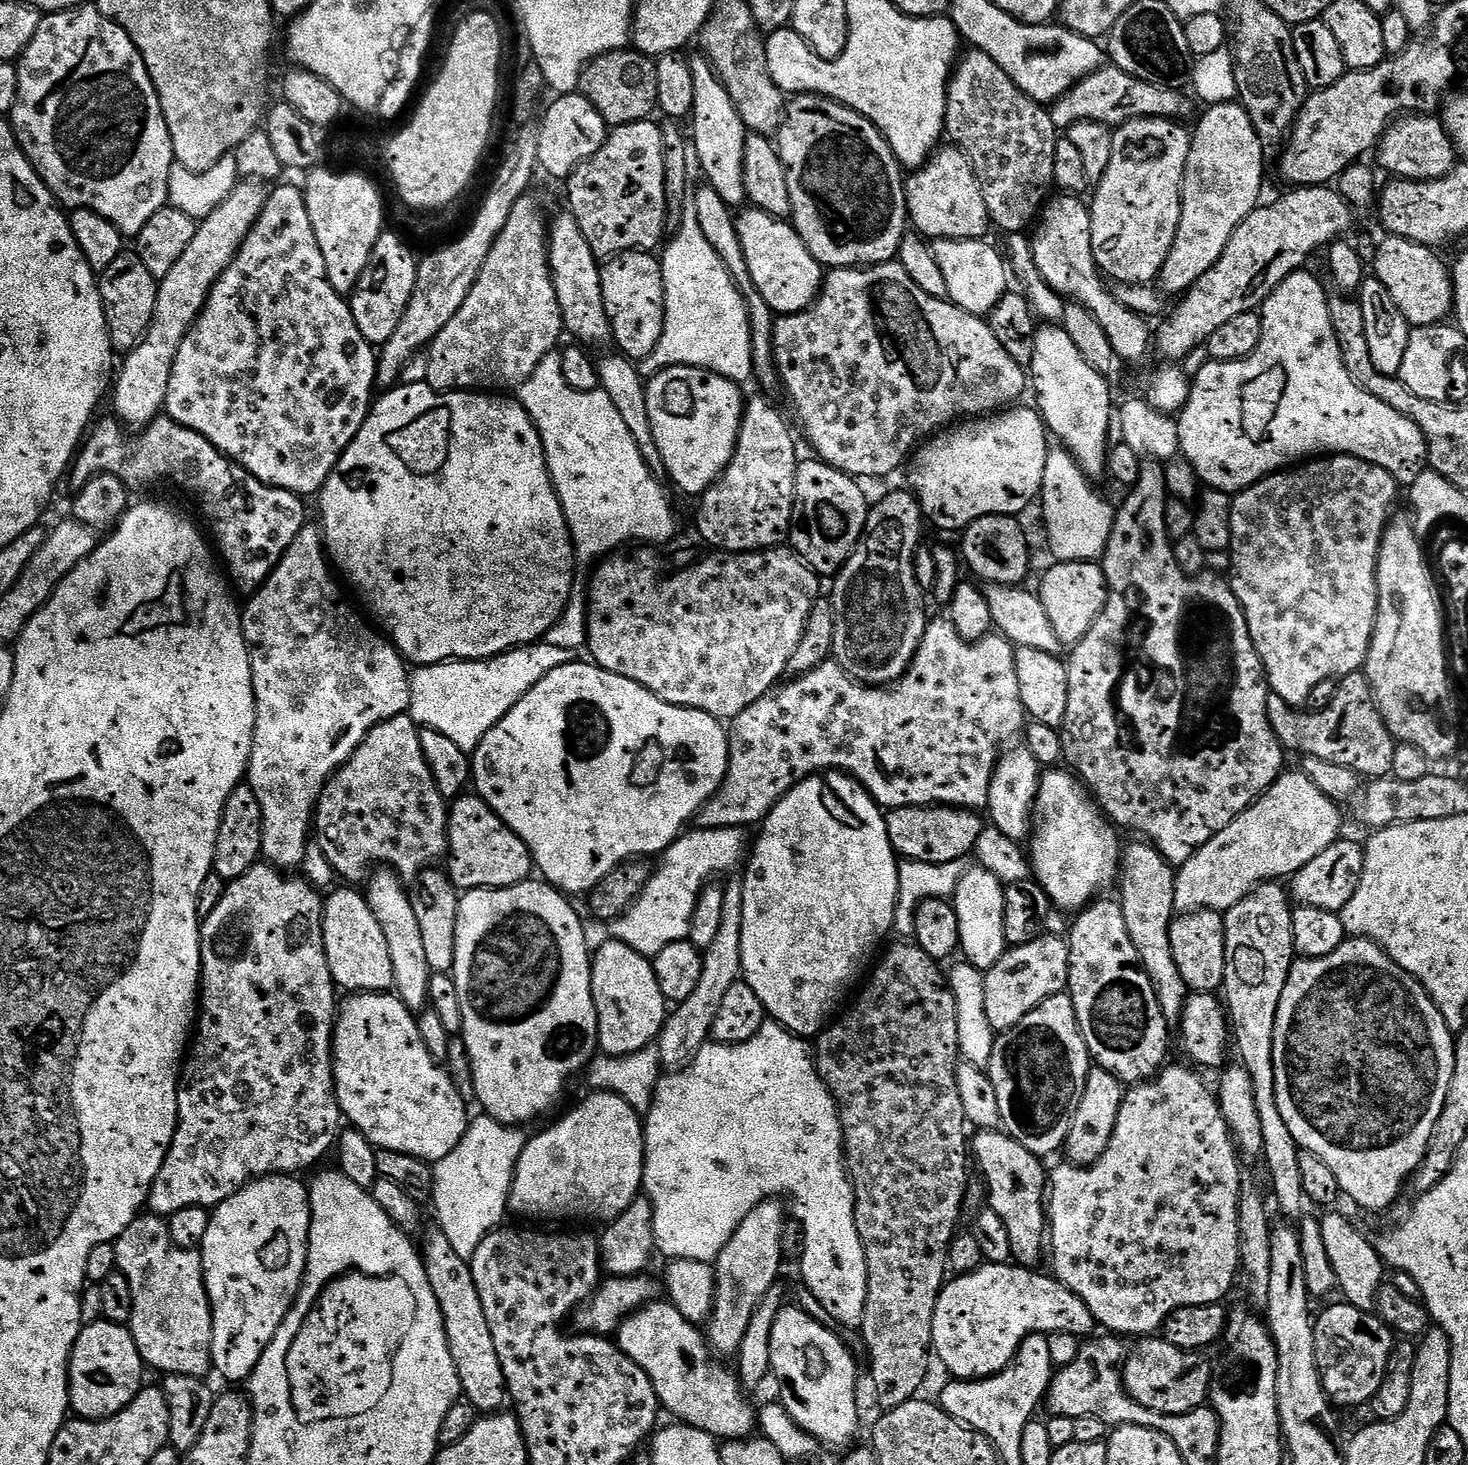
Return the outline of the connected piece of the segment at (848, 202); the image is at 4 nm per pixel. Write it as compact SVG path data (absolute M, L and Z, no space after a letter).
M800 94L787 101L784 109L784 121L780 123L780 131L775 133L774 143L782 158L782 166L786 170L786 186L790 190L790 206L792 207L790 223L802 238L806 250L810 250L810 254L818 263L828 270L833 268L871 268L873 264L886 264L899 257L900 244L904 241L906 229L910 224L906 194L904 193L906 176L902 171L900 161L892 153L891 146L886 143L882 133L866 117L855 112L853 108L839 104L837 100L829 100L826 96Z

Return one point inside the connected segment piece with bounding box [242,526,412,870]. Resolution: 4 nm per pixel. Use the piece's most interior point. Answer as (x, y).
(322, 677)

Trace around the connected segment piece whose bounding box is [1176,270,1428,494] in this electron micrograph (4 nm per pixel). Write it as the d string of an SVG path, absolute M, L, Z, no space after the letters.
M1308 270L1291 272L1282 283L1275 288L1272 293L1265 298L1258 311L1262 322L1262 338L1254 350L1241 360L1231 360L1230 362L1207 362L1191 377L1191 388L1189 390L1189 400L1178 413L1176 420L1178 428L1178 438L1180 439L1180 452L1183 459L1187 460L1196 475L1209 489L1235 494L1241 492L1243 488L1249 488L1251 484L1257 484L1264 476L1270 476L1274 472L1287 469L1289 466L1299 465L1309 458L1323 458L1329 454L1334 456L1357 456L1359 460L1370 462L1374 466L1382 466L1393 478L1397 485L1411 486L1418 478L1418 474L1426 471L1428 462L1428 447L1424 435L1410 418L1398 414L1392 406L1386 406L1380 398L1374 398L1362 386L1350 378L1346 366L1342 362L1342 350L1338 350L1338 338L1334 338L1334 326L1330 322L1330 310L1328 309L1329 293L1324 293L1324 288L1320 285L1320 280L1316 276L1311 276Z

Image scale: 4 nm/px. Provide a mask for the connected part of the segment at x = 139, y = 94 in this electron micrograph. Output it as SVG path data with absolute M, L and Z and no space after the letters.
M94 6L54 12L41 19L38 34L30 38L30 46L26 46L26 50L18 61L18 102L11 110L10 123L26 158L34 166L34 170L40 175L45 186L65 209L94 210L94 214L102 214L102 218L114 222L114 226L118 226L118 230L125 238L134 238L140 233L142 226L146 226L146 222L150 222L150 218L154 218L154 214L158 214L158 210L162 210L168 204L168 183L174 157L170 130L166 126L166 118L162 114L162 106L154 90L154 82L146 70L146 62L142 62L142 54L134 46L126 30L122 30L122 26L106 18Z

